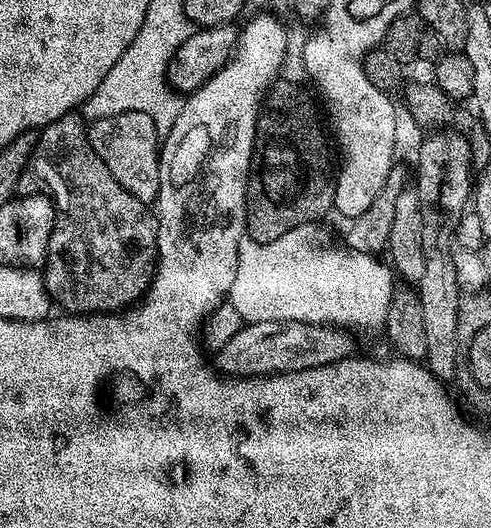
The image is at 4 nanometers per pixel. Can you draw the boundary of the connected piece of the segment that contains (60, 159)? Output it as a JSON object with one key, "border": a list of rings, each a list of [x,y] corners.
{"border":[[[76,111],[68,112],[63,118],[59,118],[55,122],[48,124],[45,128],[40,129],[37,145],[33,151],[31,172],[34,172],[49,187],[47,192],[57,212],[57,223],[54,226],[54,232],[51,234],[49,252],[46,254],[43,263],[43,279],[50,297],[56,303],[58,300],[65,307],[62,309],[66,313],[106,314],[105,312],[113,311],[113,313],[116,313],[118,309],[124,310],[138,303],[144,297],[145,293],[149,291],[149,284],[153,280],[153,275],[157,273],[157,218],[146,201],[135,198],[130,192],[123,190],[123,186],[119,186],[116,175],[109,172],[103,162],[103,158],[99,158],[99,154],[95,154],[95,150],[89,141],[86,121],[80,115],[77,117],[77,115],[78,113]]]}

